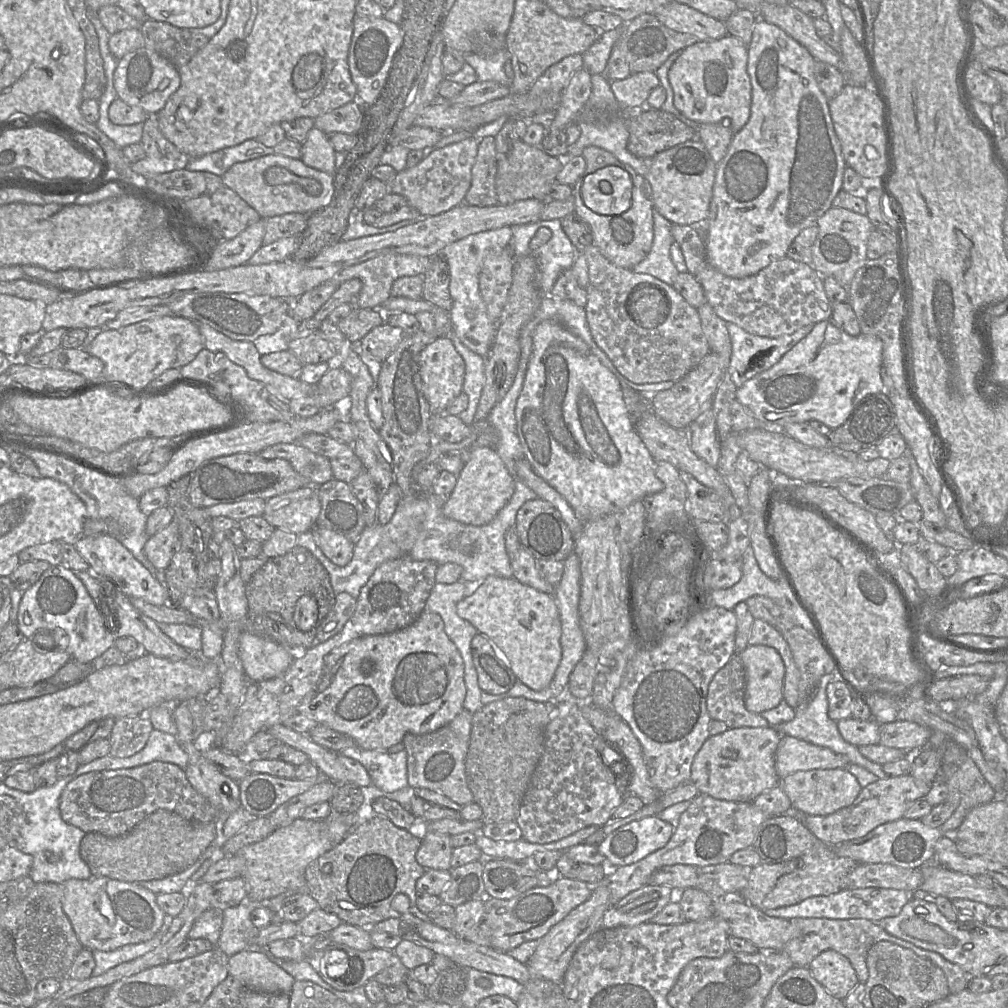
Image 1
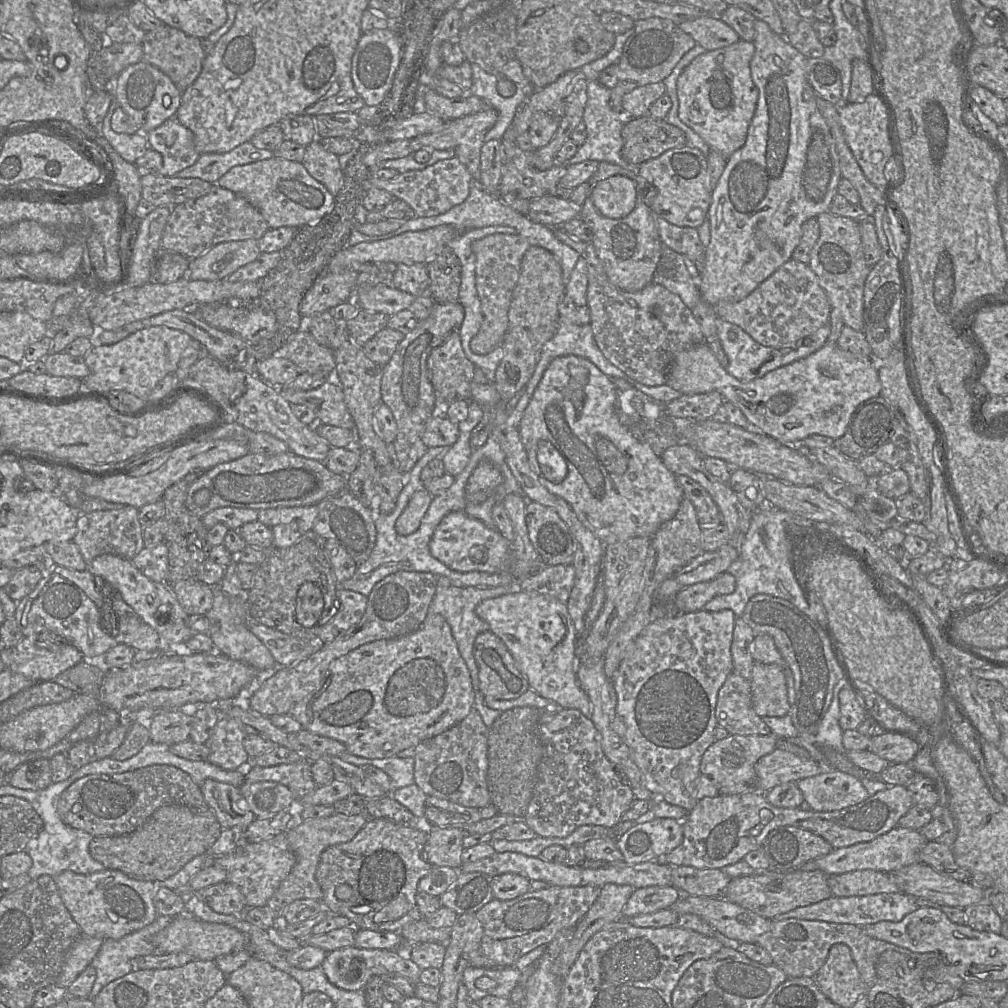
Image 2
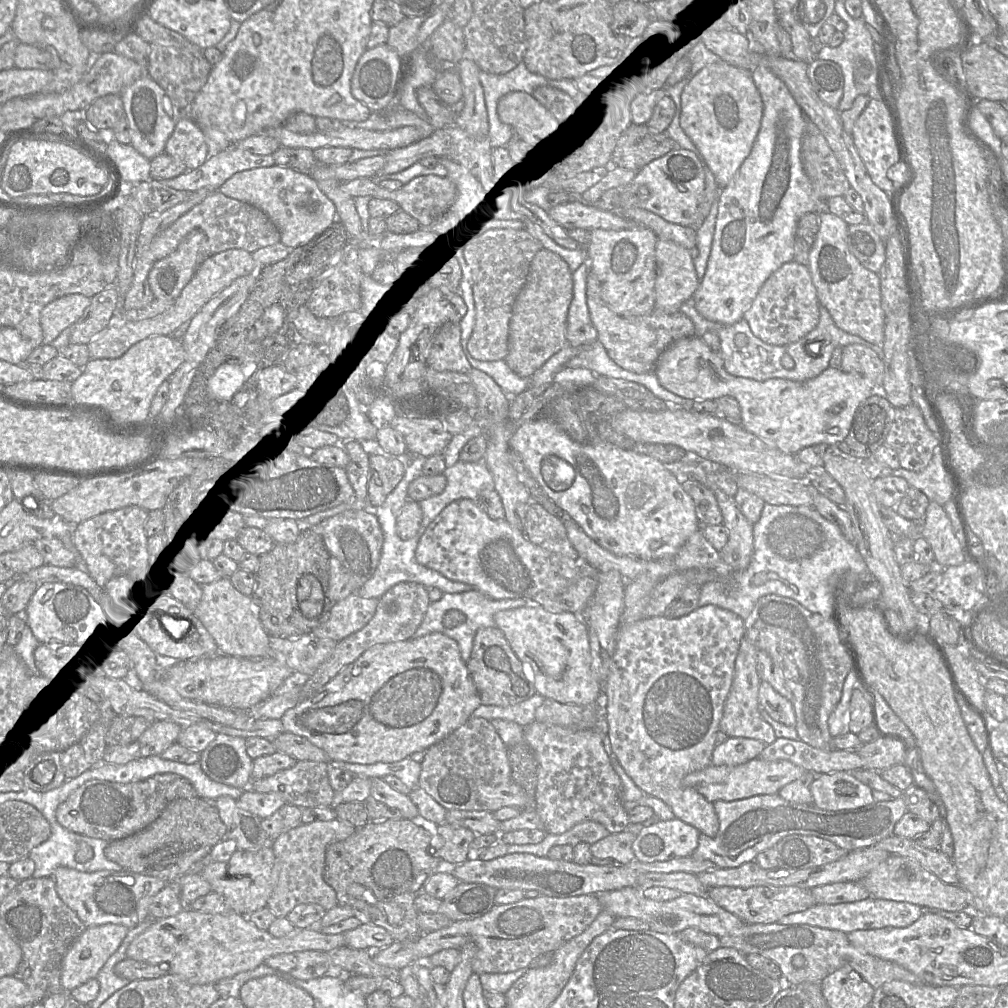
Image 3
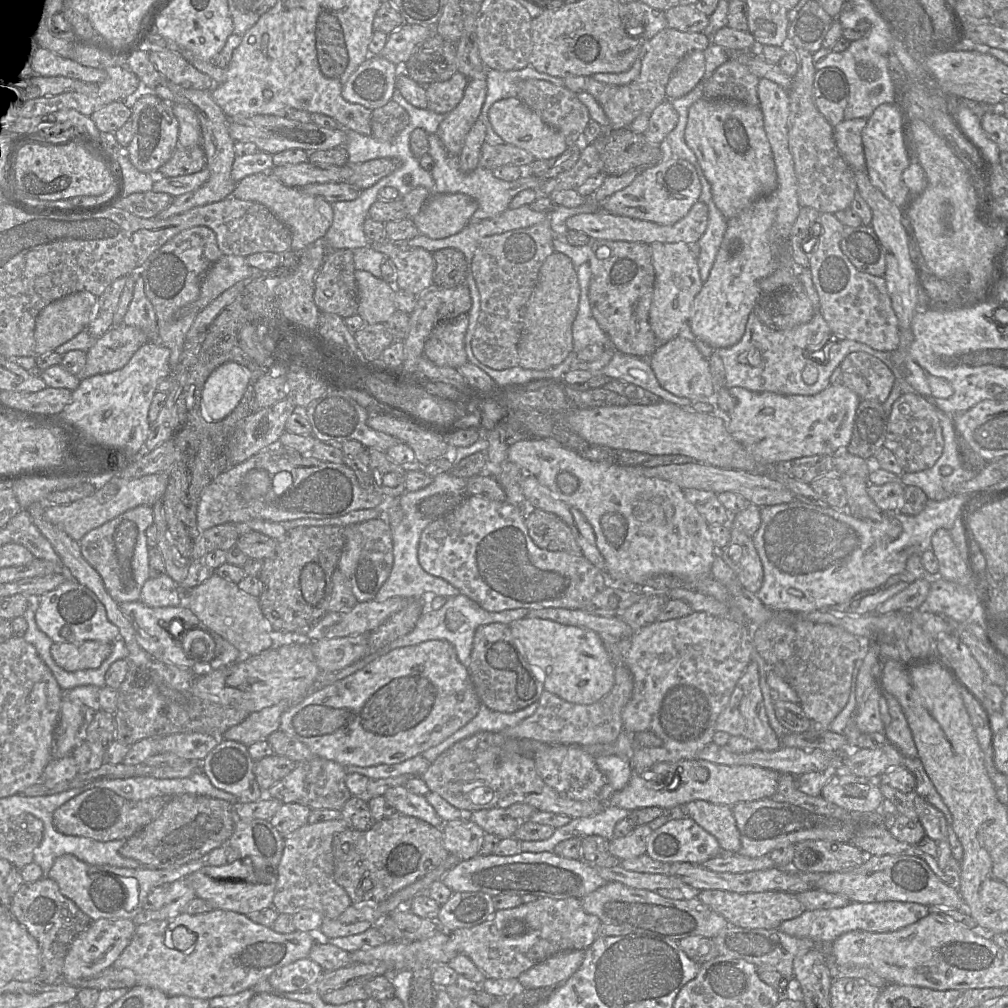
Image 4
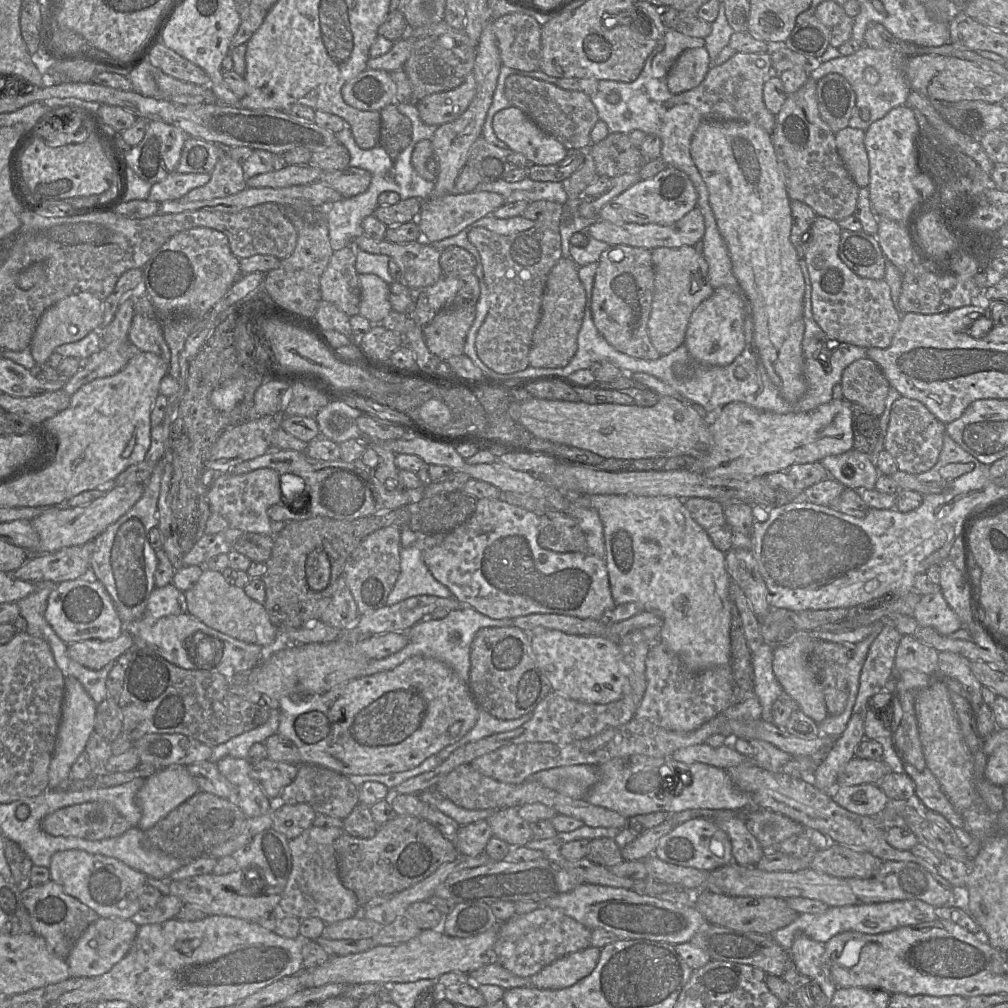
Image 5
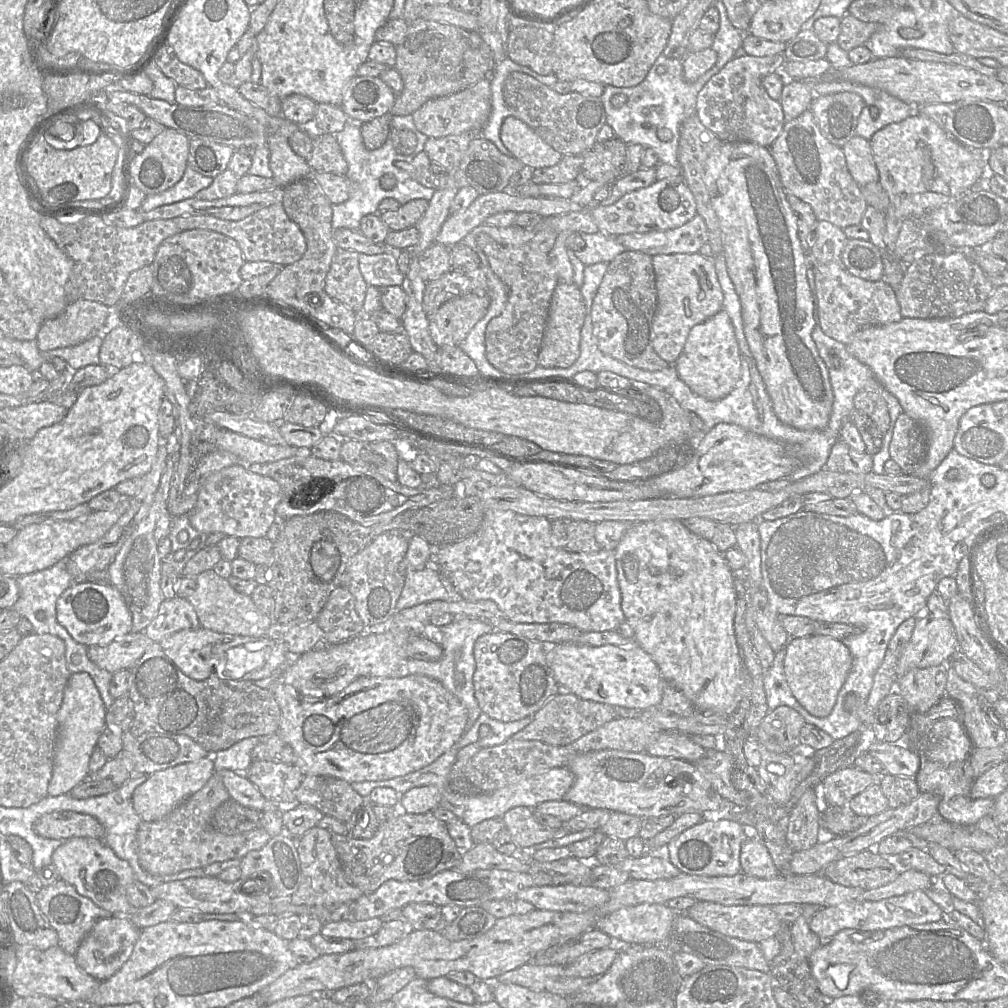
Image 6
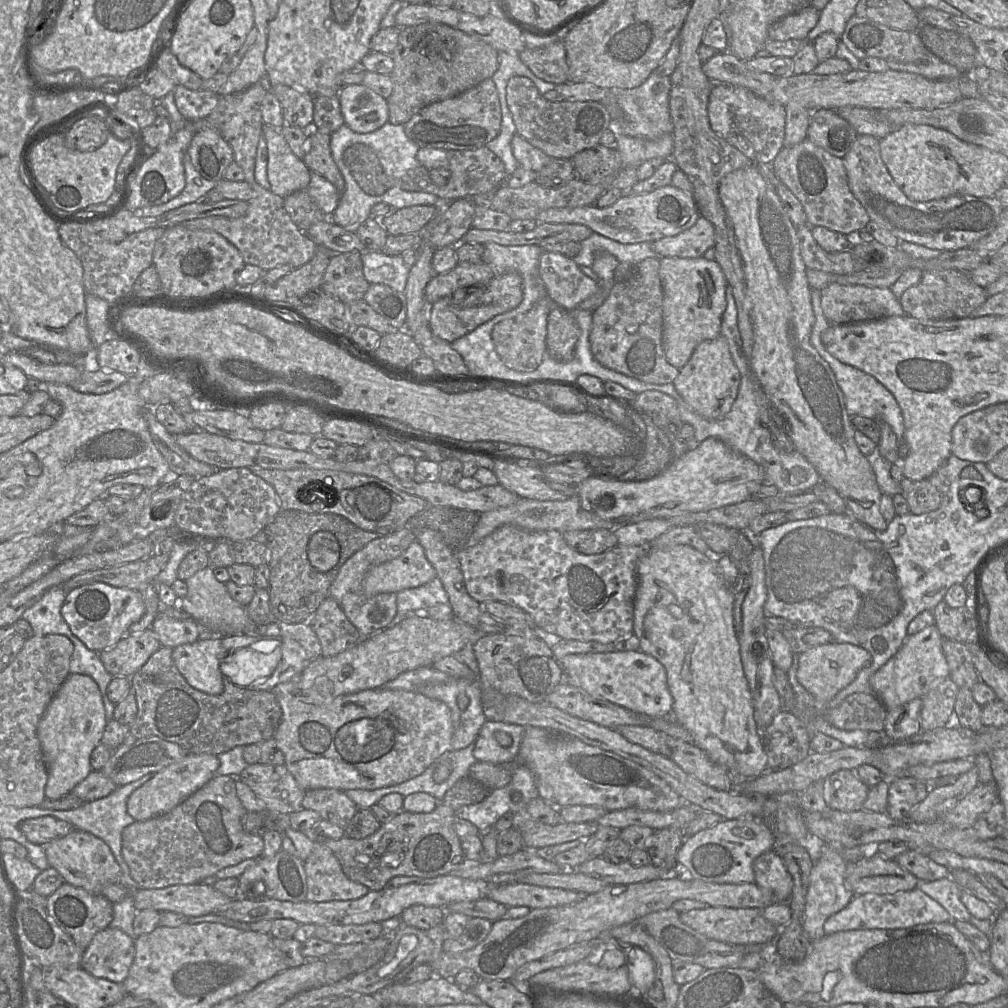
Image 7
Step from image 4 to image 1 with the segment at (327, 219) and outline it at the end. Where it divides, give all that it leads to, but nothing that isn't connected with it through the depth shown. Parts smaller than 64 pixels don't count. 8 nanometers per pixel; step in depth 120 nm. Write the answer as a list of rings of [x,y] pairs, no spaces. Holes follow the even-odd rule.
[[[269,154],[249,161],[232,165],[222,176],[224,186],[233,190],[241,199],[252,207],[261,218],[266,219],[288,213],[309,214],[323,207],[328,196],[333,192],[333,175],[306,166],[300,159]]]

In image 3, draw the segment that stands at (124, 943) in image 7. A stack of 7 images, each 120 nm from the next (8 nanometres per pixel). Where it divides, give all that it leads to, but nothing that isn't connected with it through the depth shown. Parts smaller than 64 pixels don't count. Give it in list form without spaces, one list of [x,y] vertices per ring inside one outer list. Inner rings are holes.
[[[111,923],[87,927],[63,956],[60,978],[62,990],[68,993],[90,979],[96,978],[108,958],[119,948],[128,931],[125,926]]]

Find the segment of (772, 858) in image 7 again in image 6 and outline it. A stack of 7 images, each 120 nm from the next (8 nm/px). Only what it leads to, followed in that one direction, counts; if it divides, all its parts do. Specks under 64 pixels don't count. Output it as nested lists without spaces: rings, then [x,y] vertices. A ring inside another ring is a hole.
[[[748,835],[742,843],[740,864],[744,873],[757,878],[771,879],[780,874],[767,847],[755,835]]]

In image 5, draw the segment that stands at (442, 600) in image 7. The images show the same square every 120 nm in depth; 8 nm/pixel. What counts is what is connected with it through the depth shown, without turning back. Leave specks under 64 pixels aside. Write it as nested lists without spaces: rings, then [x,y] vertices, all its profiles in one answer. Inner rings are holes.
[[[417,534],[417,536],[418,539],[412,546],[401,548],[401,571],[388,596],[387,605],[418,595],[454,597],[452,592],[432,575],[424,562],[423,546],[425,536],[429,535]]]

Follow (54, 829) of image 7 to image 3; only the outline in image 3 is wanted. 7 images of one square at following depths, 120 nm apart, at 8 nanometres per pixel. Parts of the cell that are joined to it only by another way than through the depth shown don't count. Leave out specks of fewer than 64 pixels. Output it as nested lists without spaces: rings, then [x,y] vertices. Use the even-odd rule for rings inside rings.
[[[174,773],[157,774],[127,784],[90,780],[58,806],[56,818],[59,824],[72,832],[110,842],[146,829],[172,801],[194,797],[198,795],[192,784]]]

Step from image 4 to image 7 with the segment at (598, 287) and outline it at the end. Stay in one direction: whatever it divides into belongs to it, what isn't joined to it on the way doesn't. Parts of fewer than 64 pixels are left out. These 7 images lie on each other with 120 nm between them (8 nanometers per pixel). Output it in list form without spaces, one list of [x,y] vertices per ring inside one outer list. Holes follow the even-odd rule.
[[[646,258],[635,264],[633,275],[620,282],[614,282],[608,297],[593,311],[590,332],[591,351],[603,366],[650,384],[673,383],[679,374],[667,361],[663,349],[663,291],[659,278],[659,258]]]

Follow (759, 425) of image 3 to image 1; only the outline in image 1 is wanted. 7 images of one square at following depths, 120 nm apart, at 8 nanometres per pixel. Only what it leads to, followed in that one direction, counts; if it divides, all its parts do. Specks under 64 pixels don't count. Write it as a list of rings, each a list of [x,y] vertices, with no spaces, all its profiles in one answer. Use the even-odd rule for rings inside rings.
[[[831,319],[814,324],[812,331],[789,350],[770,369],[746,381],[736,390],[735,400],[761,421],[769,420],[782,427],[790,423],[817,420],[831,430],[843,425],[863,398],[881,393],[883,344],[872,335],[851,336],[838,328]]]

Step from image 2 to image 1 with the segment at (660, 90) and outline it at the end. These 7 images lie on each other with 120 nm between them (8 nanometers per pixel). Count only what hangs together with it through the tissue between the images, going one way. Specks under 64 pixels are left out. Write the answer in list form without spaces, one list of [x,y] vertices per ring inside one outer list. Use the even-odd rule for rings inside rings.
[[[655,72],[631,74],[625,79],[610,82],[611,90],[621,110],[638,111],[646,108],[646,101],[660,81]]]

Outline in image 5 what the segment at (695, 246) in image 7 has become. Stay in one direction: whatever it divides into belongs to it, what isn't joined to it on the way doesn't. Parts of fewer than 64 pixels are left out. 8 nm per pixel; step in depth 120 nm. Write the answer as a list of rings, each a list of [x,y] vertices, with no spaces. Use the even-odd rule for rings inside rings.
[[[698,207],[692,209],[678,221],[668,225],[641,225],[637,223],[617,225],[603,219],[597,219],[586,229],[588,235],[609,245],[626,245],[645,248],[649,251],[659,247],[678,248],[682,246],[694,246],[702,240],[704,231],[704,218]]]

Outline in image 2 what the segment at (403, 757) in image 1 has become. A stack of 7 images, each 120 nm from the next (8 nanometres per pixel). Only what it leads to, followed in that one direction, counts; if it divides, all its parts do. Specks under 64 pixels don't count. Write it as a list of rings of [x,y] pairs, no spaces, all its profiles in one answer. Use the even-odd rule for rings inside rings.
[[[345,752],[340,758],[356,766],[373,765],[383,770],[391,779],[392,789],[410,786],[415,783],[413,757],[388,757],[383,759],[369,759]]]

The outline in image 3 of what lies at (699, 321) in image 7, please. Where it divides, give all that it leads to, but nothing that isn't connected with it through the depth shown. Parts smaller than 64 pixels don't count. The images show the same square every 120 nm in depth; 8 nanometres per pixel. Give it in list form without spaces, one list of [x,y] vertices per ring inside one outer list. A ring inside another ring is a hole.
[[[658,239],[655,245],[655,261],[655,309],[665,313],[675,313],[685,301],[693,297],[698,287],[699,279],[693,260],[689,250],[672,241]]]

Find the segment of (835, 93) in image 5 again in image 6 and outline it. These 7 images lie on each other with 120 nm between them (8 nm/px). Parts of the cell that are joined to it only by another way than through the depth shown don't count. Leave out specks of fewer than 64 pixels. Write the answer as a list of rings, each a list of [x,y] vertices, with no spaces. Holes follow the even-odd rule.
[[[852,92],[815,96],[810,110],[823,136],[842,148],[856,135],[857,121],[864,101]]]

